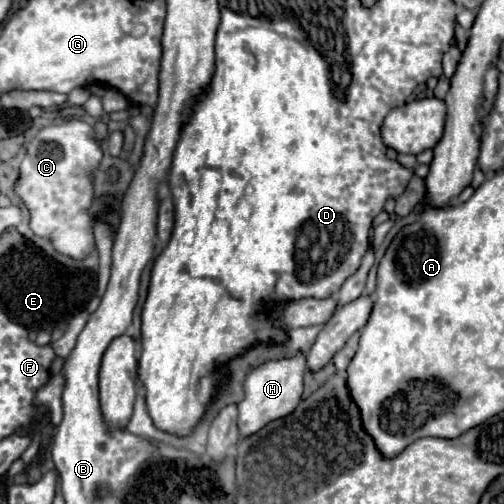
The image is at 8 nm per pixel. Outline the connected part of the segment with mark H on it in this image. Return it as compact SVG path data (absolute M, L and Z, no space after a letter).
M297 354L289 360L275 360L267 362L261 368L253 370L245 380L245 400L237 406L239 408L239 434L241 438L253 436L253 432L259 432L269 420L279 420L281 416L289 416L293 408L301 402L303 394L303 374L307 372L305 356Z

